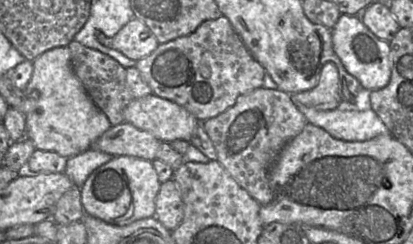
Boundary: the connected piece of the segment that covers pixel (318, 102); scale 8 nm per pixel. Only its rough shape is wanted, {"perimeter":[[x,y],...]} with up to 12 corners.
{"perimeter":[[326,63],[311,90],[290,94],[295,103],[333,110],[342,102],[334,63]]}

